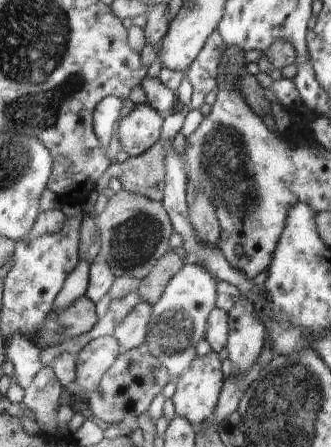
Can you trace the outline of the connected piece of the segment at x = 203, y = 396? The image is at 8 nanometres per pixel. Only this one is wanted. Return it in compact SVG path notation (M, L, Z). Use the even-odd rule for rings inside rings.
M211 351L205 356L197 356L192 365L178 377L176 382L176 391L171 398L175 407L175 414L178 417L188 419L192 425L201 425L215 410L220 389L222 389L222 371L220 371L218 355Z

